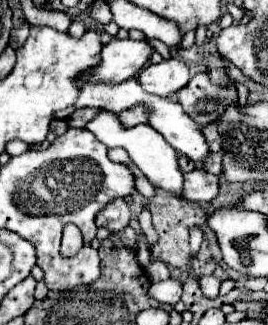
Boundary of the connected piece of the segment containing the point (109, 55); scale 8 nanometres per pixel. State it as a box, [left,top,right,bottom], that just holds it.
[79,38,155,84]

